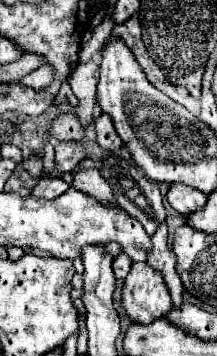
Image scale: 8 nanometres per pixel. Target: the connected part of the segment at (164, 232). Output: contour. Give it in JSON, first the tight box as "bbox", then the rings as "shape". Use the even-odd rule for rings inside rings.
{"bbox":[146,222,184,306],"shape":[[[162,222],[162,226],[158,226],[158,230],[152,234],[152,250],[148,252],[146,262],[150,262],[152,268],[156,268],[164,274],[164,280],[166,280],[166,286],[170,290],[172,302],[174,302],[174,306],[180,306],[184,288],[182,288],[180,276],[176,272],[176,258],[174,258],[172,250],[168,248],[166,236],[168,236],[168,228],[166,228],[166,222]]]}

